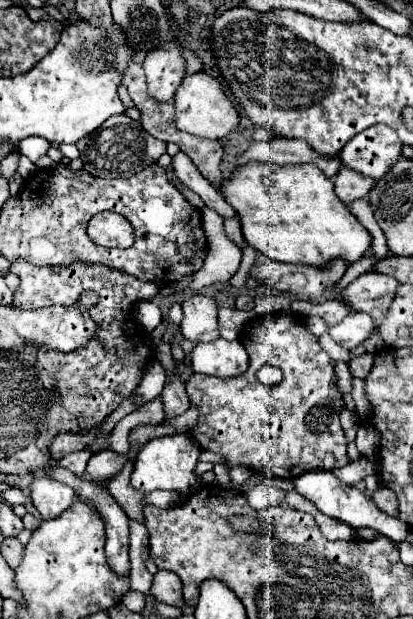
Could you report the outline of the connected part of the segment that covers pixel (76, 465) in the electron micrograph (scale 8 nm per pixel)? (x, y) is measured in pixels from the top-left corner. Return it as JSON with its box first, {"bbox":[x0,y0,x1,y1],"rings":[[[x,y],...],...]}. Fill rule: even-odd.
{"bbox":[58,449,92,477],"rings":[[[82,449],[82,451],[74,451],[66,457],[62,457],[58,461],[58,465],[62,465],[64,469],[70,469],[72,473],[78,473],[78,477],[82,477],[86,473],[86,463],[90,457],[92,457],[90,449]]]}

